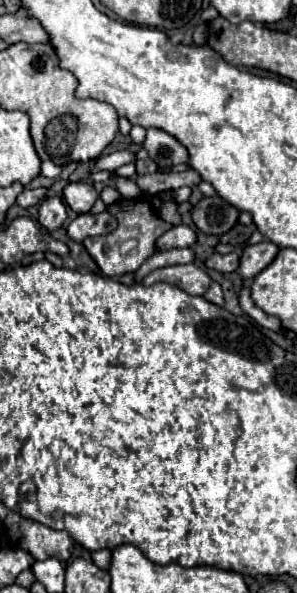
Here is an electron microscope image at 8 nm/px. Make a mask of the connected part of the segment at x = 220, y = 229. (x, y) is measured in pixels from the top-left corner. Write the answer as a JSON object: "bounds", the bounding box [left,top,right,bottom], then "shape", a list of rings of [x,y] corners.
{"bounds":[193,197,239,235],"shape":[[[205,197],[193,207],[193,223],[207,235],[223,235],[227,233],[239,217],[239,211],[229,205],[223,197]]]}

